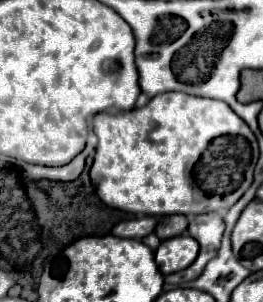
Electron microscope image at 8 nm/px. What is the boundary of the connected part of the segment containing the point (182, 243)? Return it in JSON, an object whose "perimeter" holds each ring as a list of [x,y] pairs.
{"perimeter":[[[181,234],[175,238],[167,238],[159,244],[155,252],[155,262],[161,274],[171,274],[185,270],[197,258],[197,252],[199,244],[193,238],[189,238],[189,234]]]}

